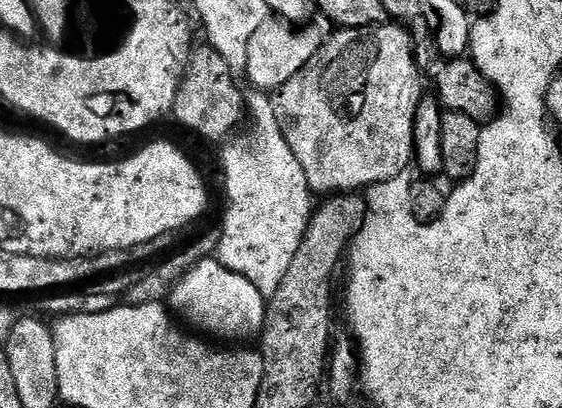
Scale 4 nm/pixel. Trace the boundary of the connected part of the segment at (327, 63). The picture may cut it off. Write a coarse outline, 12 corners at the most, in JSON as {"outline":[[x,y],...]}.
{"outline":[[401,25],[338,28],[273,91],[315,195],[408,170]]}

